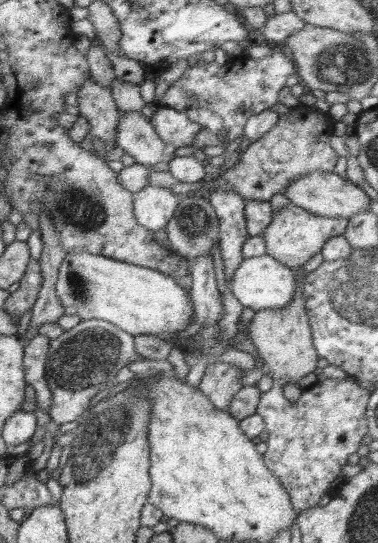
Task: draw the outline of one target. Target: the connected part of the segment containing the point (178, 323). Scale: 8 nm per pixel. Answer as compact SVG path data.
M70 252L58 272L56 295L60 298L66 315L79 316L80 321L104 320L132 336L170 333L177 336L195 323L191 292L186 293L170 276L150 268L127 264L88 252Z

